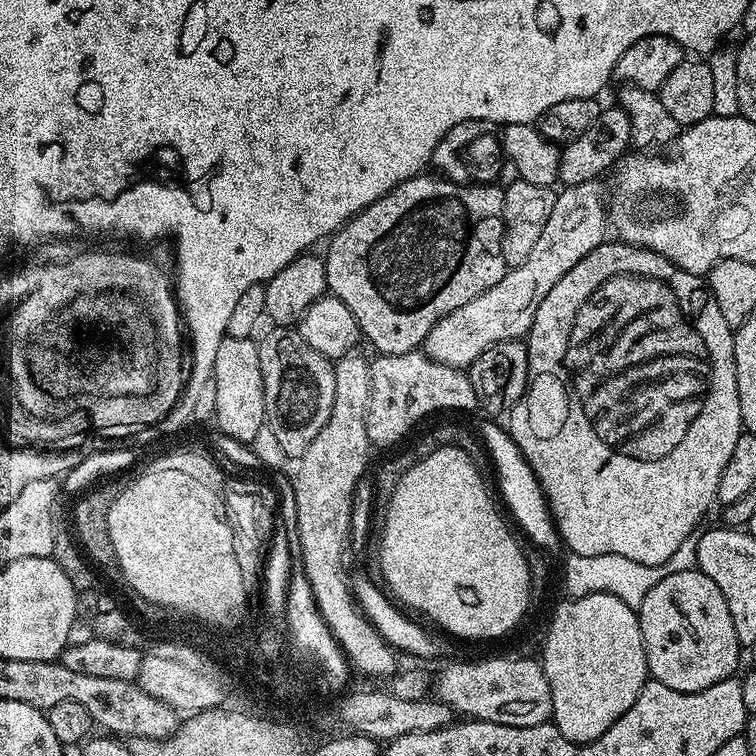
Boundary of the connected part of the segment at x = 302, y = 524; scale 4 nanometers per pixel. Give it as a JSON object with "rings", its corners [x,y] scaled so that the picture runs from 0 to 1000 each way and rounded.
{"rings":[[[462,468],[442,481],[442,542],[437,542],[437,556],[421,579],[405,590],[405,595],[394,604],[397,614],[392,619],[392,630],[386,635],[386,647],[392,660],[394,680],[394,712],[399,712],[399,743],[405,749],[405,765],[410,765],[410,780],[415,780],[415,791],[431,828],[442,839],[467,885],[478,884],[487,894],[517,896],[525,888],[525,864],[504,844],[481,811],[471,802],[466,788],[462,753],[455,753],[455,734],[463,730],[466,708],[466,656],[476,635],[488,623],[487,619],[487,538],[489,537],[489,489],[488,478],[472,468]]]}

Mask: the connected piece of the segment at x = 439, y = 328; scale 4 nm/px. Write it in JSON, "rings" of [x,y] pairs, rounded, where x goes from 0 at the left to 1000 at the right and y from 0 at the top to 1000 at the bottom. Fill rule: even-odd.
{"rings":[[[782,238],[769,243],[753,243],[735,254],[733,278],[728,278],[728,290],[717,303],[717,311],[706,331],[701,331],[701,341],[683,354],[672,354],[660,373],[648,378],[632,394],[622,394],[616,405],[606,405],[606,410],[595,410],[590,421],[585,421],[563,442],[558,464],[574,479],[589,481],[597,487],[618,489],[648,458],[665,450],[685,450],[697,446],[704,434],[706,415],[712,415],[712,405],[717,405],[717,394],[733,384],[733,378],[780,331],[800,321],[803,307],[807,307],[807,280],[802,274],[802,254],[794,250],[794,238]]]}

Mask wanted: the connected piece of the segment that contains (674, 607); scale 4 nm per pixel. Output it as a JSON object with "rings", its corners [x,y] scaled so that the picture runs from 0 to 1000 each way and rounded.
{"rings":[[[925,750],[897,754],[897,759],[886,759],[849,791],[849,802],[844,806],[847,832],[854,860],[857,893],[864,899],[876,902],[876,907],[886,907],[886,913],[898,915],[927,915],[956,899],[967,899],[975,893],[974,882],[979,878],[981,854],[976,849],[976,839],[971,839],[971,817],[966,817],[966,802],[960,802],[960,791],[955,791],[955,780],[944,775],[944,770]]]}

